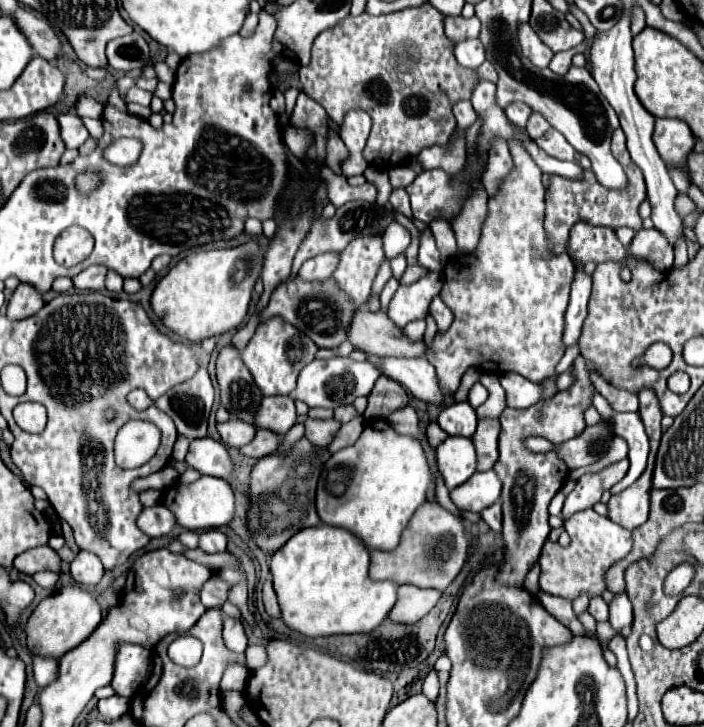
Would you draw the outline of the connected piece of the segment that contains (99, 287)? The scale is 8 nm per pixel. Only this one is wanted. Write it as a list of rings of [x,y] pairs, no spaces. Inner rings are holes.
[[[90,265],[88,269],[80,271],[72,279],[74,289],[78,289],[78,291],[104,291],[106,289],[106,285],[104,285],[106,273],[108,273],[108,267],[104,267],[104,265]]]

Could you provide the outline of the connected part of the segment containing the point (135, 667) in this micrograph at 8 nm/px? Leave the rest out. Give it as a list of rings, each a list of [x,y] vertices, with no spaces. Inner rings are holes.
[[[124,643],[118,647],[116,671],[112,679],[112,689],[122,697],[132,697],[142,683],[150,679],[152,655],[140,645]]]

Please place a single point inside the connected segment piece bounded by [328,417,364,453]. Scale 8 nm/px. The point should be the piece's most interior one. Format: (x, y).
(349, 432)

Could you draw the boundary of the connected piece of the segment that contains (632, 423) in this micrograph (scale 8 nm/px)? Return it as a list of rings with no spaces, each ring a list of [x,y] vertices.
[[[600,393],[594,395],[594,407],[602,415],[604,421],[610,421],[610,425],[614,425],[616,435],[620,435],[628,441],[628,449],[630,449],[628,451],[630,469],[624,475],[624,479],[620,479],[614,489],[610,489],[610,493],[614,495],[614,493],[620,493],[622,489],[626,489],[626,485],[632,485],[636,481],[636,477],[642,475],[642,469],[646,469],[648,437],[646,437],[646,431],[644,431],[644,425],[642,425],[642,419],[638,417],[638,413],[614,411]]]

